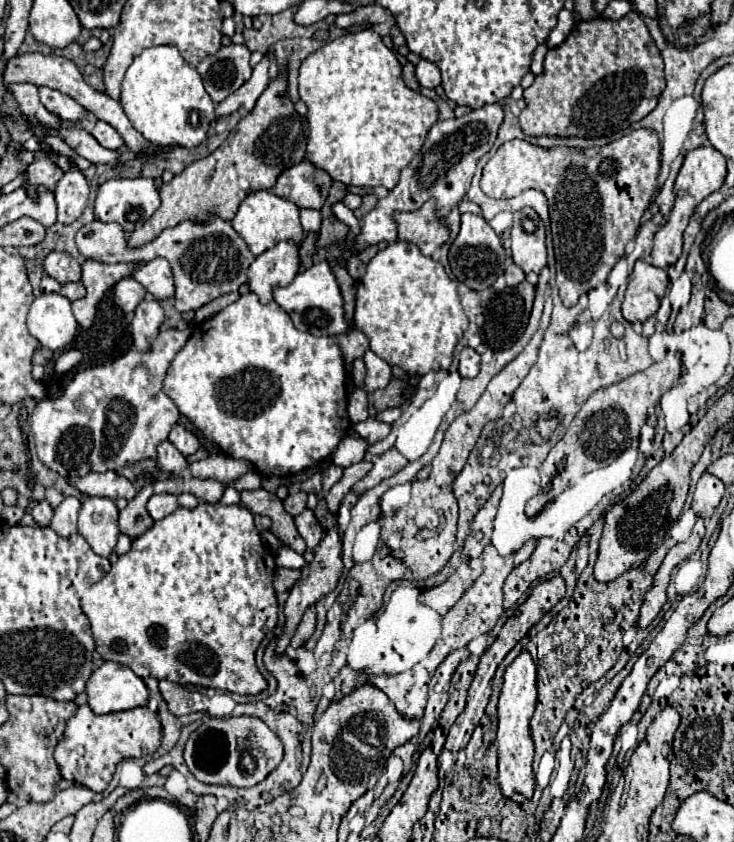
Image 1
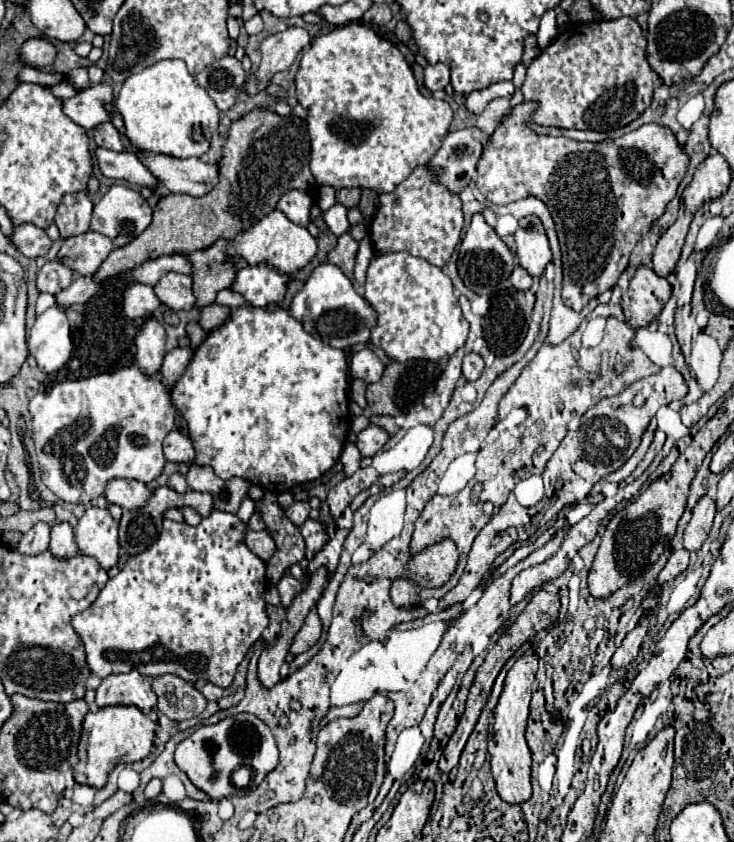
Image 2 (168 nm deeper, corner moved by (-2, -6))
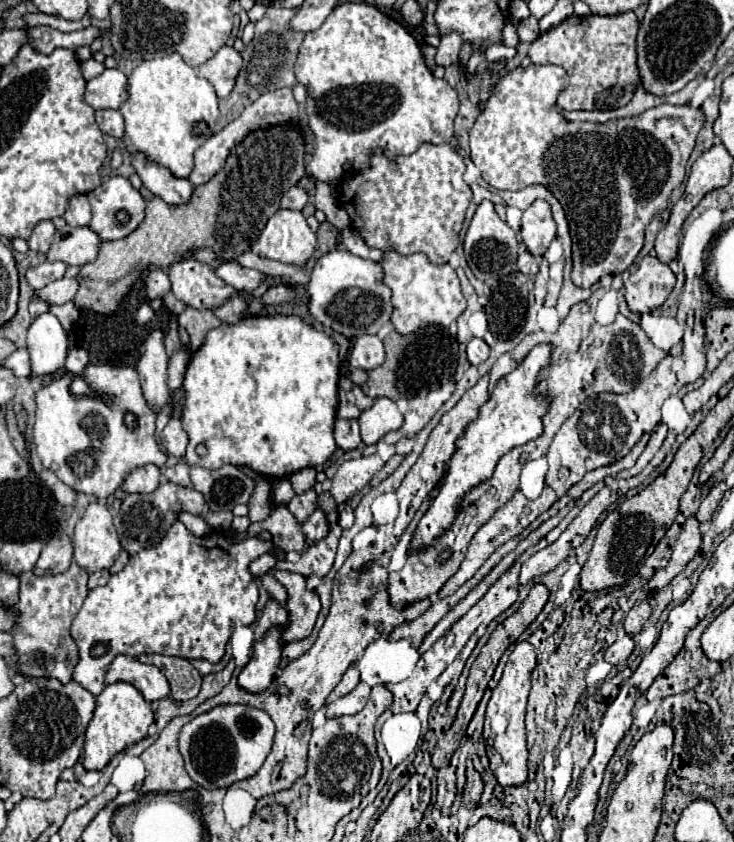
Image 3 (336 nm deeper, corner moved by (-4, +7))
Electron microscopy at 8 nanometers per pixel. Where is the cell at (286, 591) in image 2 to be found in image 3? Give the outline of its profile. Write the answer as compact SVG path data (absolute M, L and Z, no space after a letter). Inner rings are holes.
M275 572L275 578L285 586L287 590L287 616L289 622L285 630L281 632L283 642L303 640L311 634L317 614L321 610L321 602L315 592L305 588L305 578L293 572Z

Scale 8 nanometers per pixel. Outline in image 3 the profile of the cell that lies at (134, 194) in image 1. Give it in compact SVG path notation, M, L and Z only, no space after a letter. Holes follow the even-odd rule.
M113 176L107 182L103 182L99 188L87 194L91 208L93 208L93 218L89 228L101 238L101 240L121 240L129 236L145 218L145 200L141 198L139 190L131 186L131 182L123 176Z

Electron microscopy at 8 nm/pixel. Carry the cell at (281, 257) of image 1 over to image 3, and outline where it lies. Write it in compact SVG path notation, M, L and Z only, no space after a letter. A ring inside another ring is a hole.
M225 262L221 266L215 268L215 274L225 280L229 286L237 288L237 290L245 290L245 292L251 292L255 290L261 280L263 280L263 274L257 272L257 270L247 270L245 266L237 264L237 262Z

